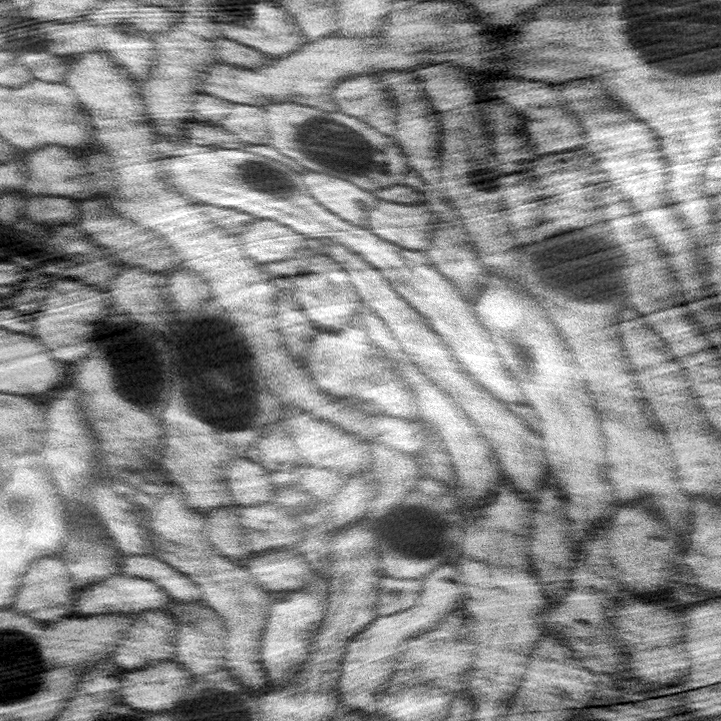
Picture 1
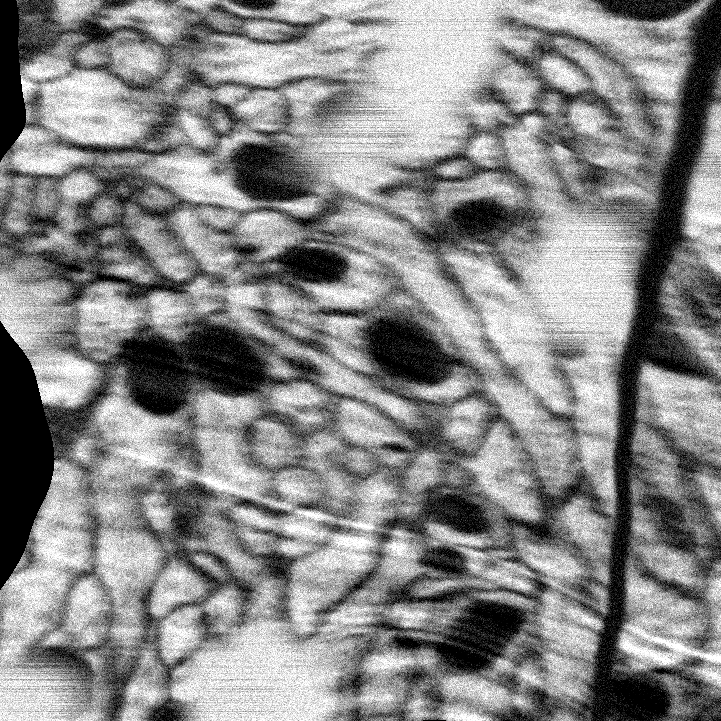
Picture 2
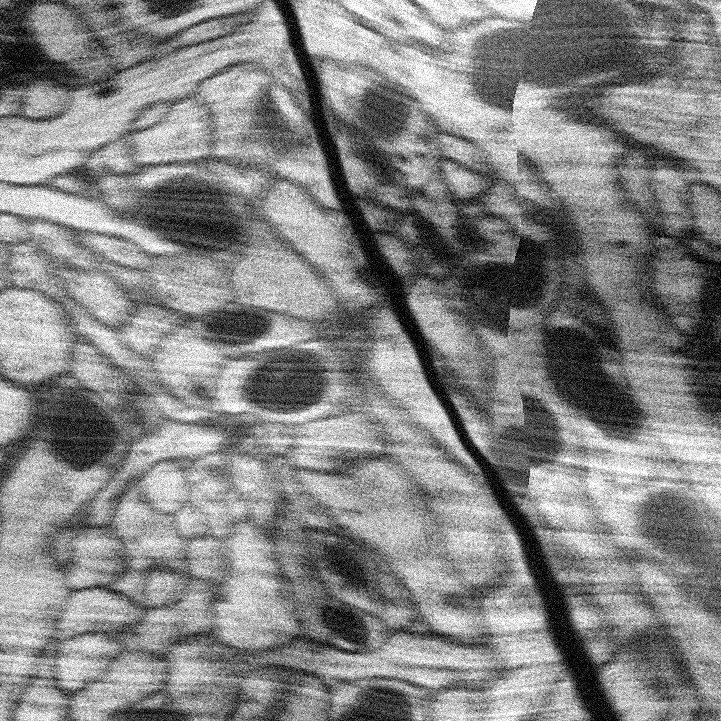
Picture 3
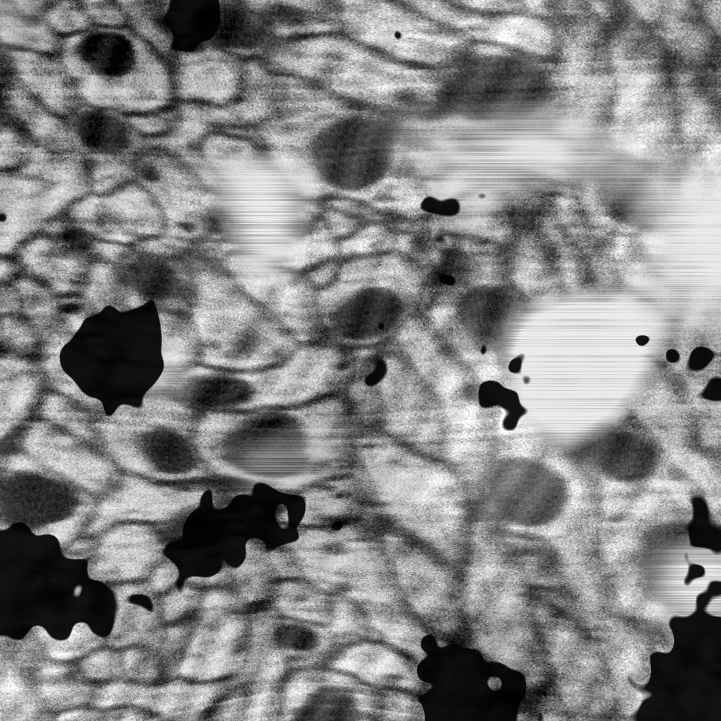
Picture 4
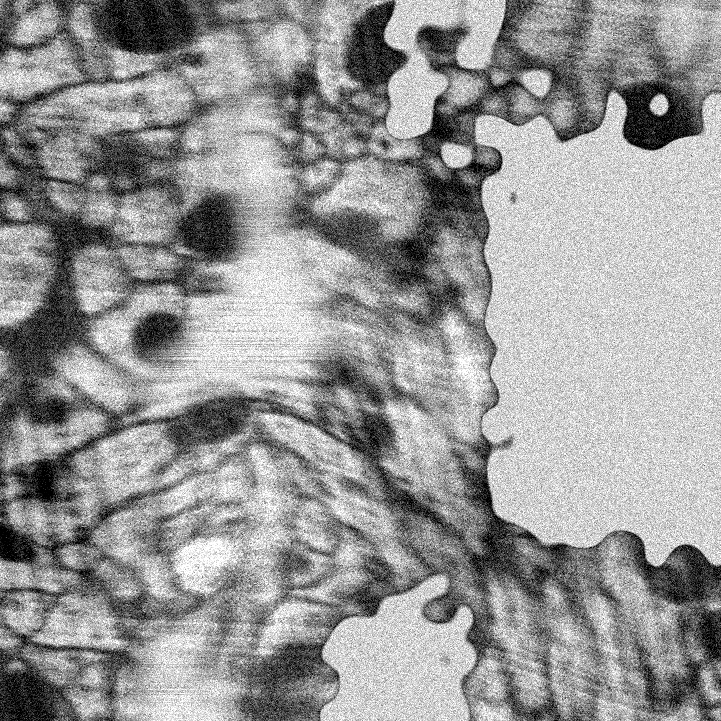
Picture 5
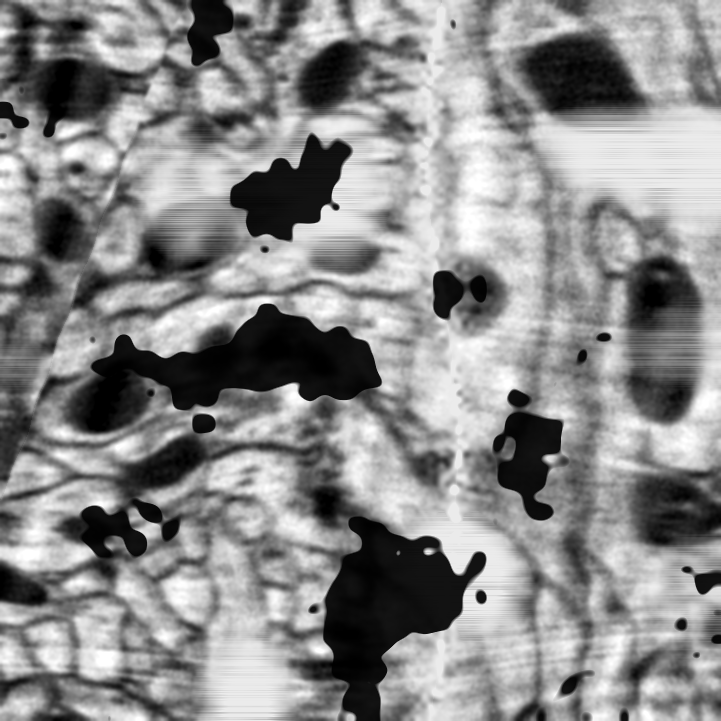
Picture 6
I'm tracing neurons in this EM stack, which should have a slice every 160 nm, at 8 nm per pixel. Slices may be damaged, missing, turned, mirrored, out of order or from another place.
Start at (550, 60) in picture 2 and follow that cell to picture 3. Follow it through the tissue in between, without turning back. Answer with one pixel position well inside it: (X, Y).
(468, 185)

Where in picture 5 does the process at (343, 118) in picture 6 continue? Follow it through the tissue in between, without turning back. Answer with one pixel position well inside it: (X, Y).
(380, 107)

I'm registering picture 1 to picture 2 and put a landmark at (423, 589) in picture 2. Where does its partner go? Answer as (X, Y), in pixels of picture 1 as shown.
(375, 625)

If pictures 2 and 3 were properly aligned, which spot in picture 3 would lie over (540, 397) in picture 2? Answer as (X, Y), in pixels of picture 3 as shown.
(440, 424)

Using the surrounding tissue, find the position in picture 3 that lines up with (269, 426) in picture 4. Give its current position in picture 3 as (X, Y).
(291, 360)

